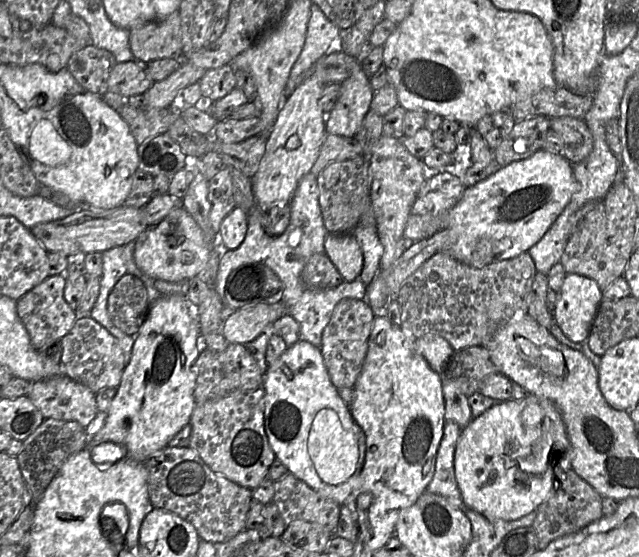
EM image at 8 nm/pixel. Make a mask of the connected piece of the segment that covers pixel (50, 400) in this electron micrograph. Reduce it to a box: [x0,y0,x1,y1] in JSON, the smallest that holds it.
[27,375,98,428]

